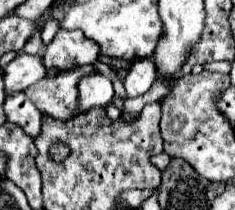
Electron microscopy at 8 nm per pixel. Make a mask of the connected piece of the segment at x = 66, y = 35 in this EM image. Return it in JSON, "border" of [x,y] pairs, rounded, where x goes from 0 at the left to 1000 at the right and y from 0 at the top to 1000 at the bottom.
{"border":[[[251,138],[209,224],[191,224],[183,252],[183,310],[209,319],[345,319],[387,310],[421,281],[413,214],[396,195],[370,195],[345,148],[285,148]]]}

